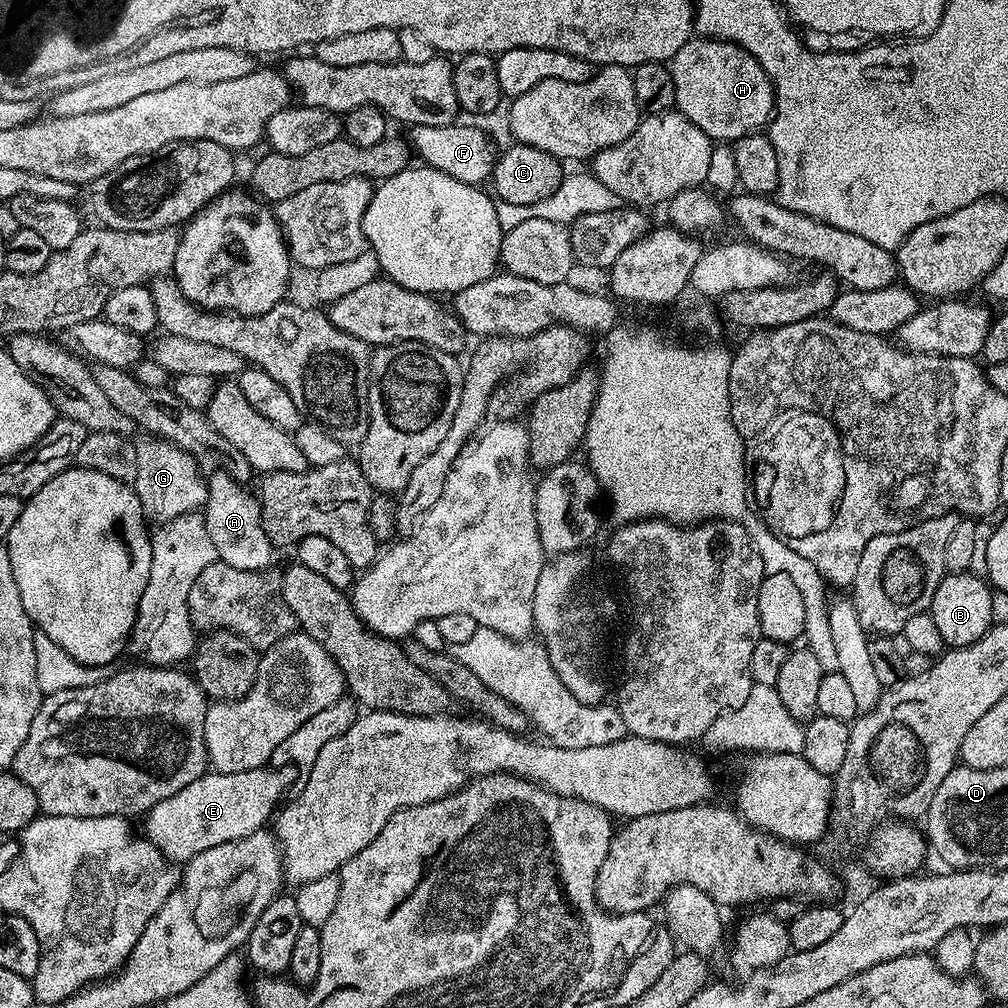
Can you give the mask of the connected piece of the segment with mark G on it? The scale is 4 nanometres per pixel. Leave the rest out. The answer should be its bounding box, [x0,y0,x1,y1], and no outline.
[134,434,206,525]

